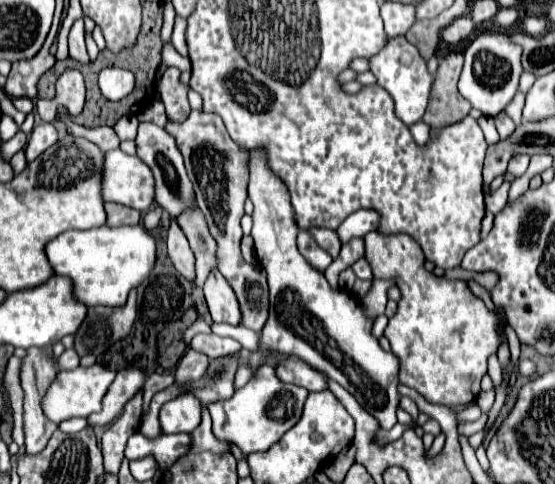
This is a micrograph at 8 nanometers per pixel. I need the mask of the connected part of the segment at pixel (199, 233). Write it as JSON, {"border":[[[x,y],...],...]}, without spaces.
{"border":[[[199,205],[187,207],[183,213],[177,215],[177,223],[185,237],[189,239],[191,251],[195,255],[195,267],[197,267],[197,279],[195,285],[203,287],[207,277],[217,269],[219,259],[217,259],[217,241],[209,233],[205,215],[201,213]]]}

